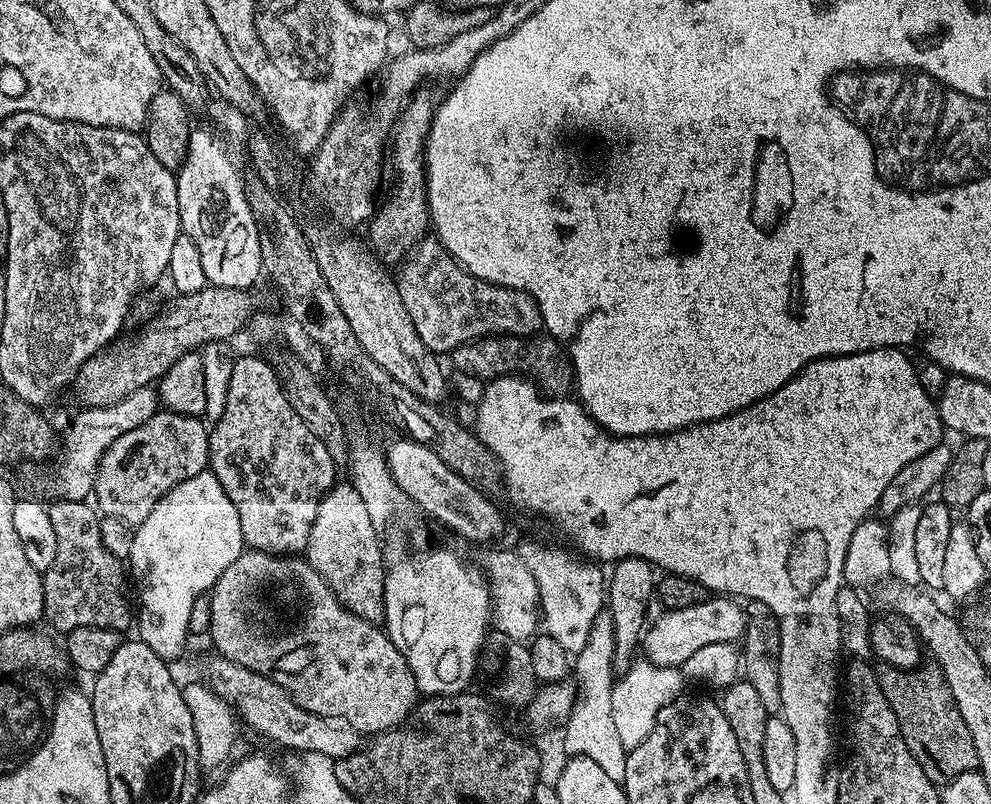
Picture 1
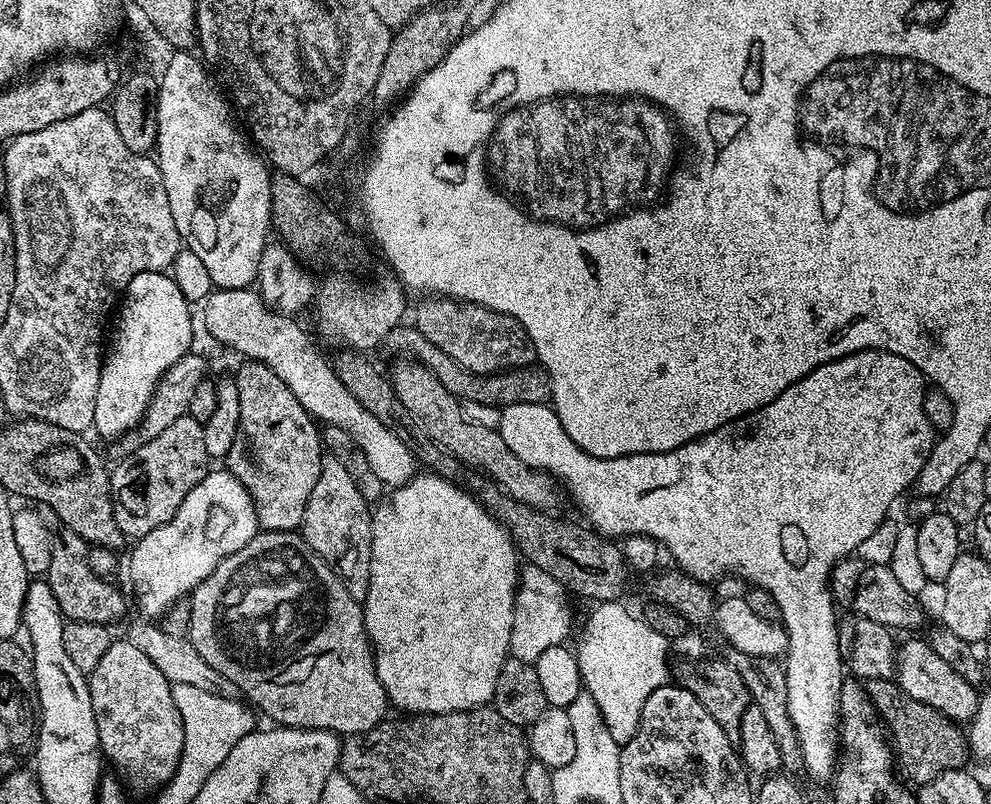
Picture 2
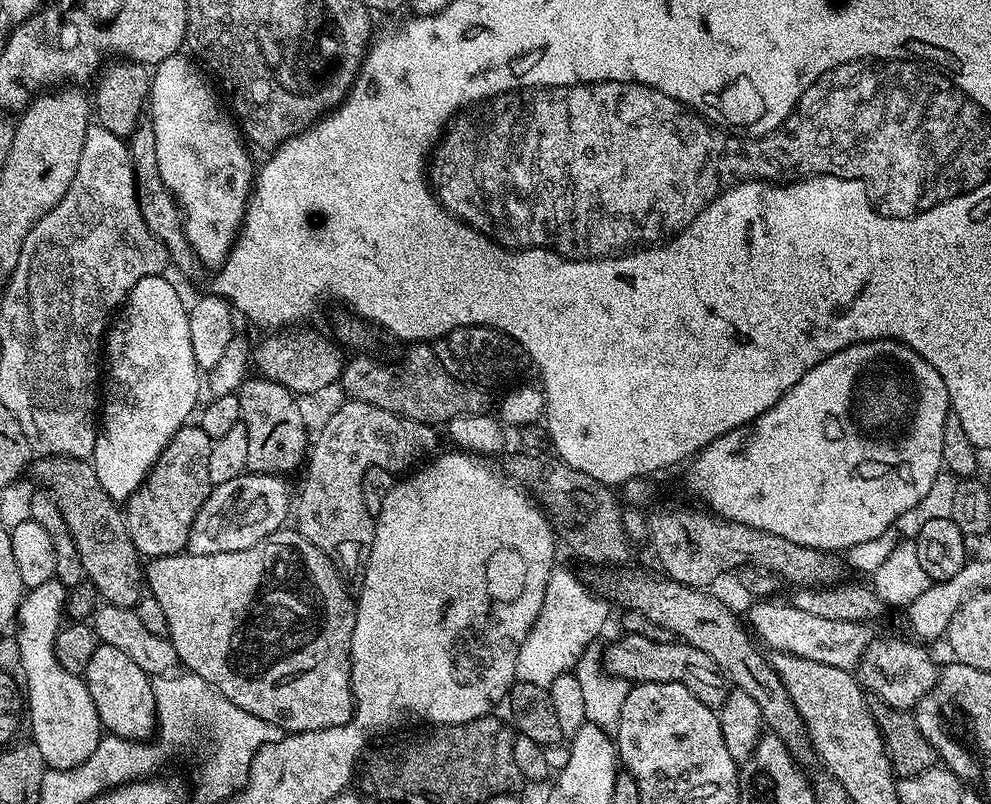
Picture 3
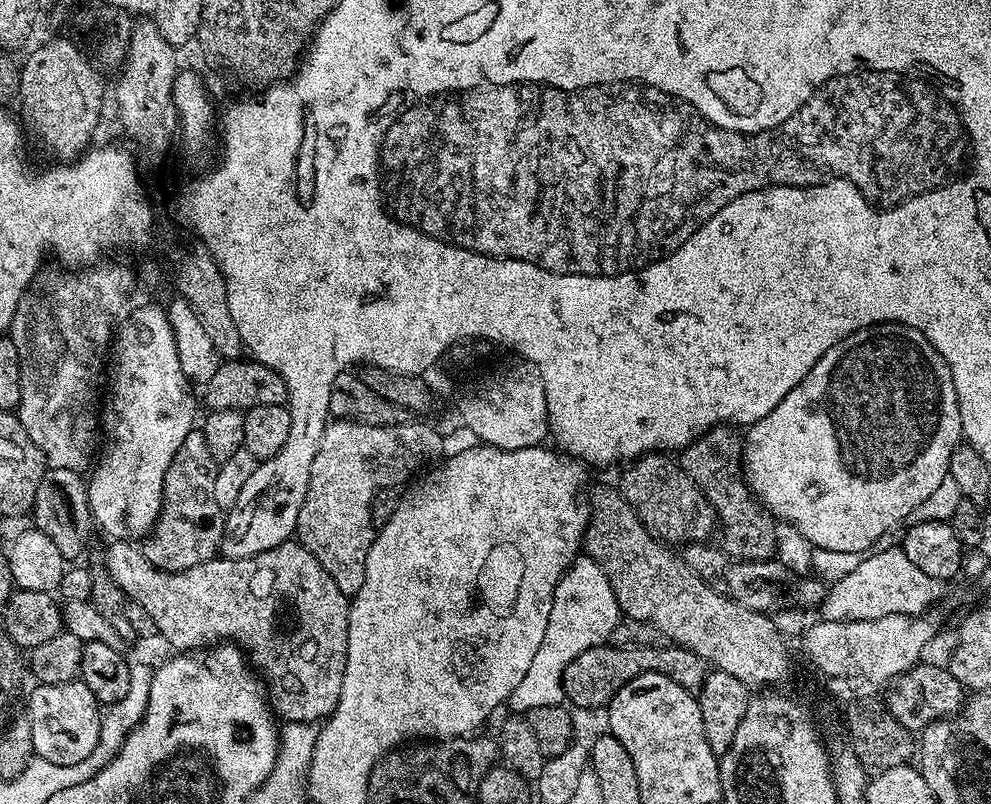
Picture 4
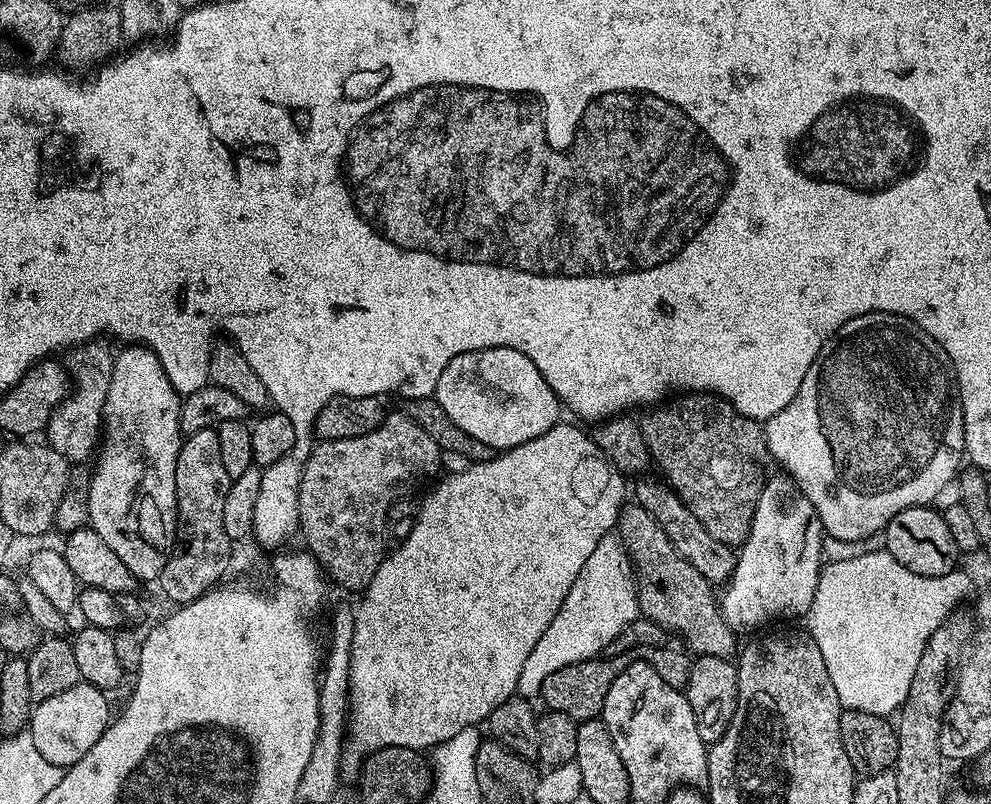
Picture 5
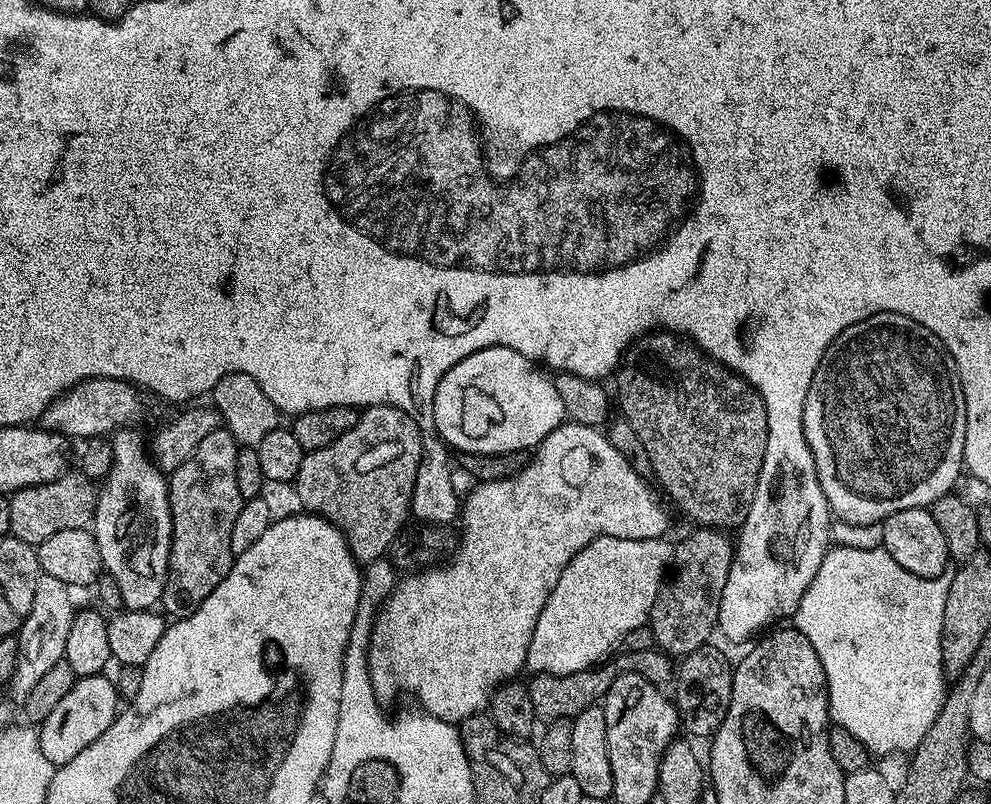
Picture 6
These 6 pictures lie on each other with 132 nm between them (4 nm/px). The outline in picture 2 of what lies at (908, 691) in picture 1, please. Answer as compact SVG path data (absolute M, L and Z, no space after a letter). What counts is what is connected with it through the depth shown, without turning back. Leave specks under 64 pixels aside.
M874 678L867 681L866 687L879 719L886 725L899 763L900 760L904 763L905 770L917 780L917 785L923 786L943 772L967 765L970 760L968 741L962 730L960 733L961 725L957 721L943 716L934 710L934 706L910 698L910 694L903 692L895 679Z

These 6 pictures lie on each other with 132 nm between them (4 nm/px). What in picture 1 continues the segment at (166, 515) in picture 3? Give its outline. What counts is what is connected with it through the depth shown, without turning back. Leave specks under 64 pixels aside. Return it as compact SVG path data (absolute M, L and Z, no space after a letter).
M158 410L142 426L122 434L108 447L96 471L94 504L104 516L122 518L133 526L150 518L150 510L176 484L208 468L208 433L205 421L177 412Z

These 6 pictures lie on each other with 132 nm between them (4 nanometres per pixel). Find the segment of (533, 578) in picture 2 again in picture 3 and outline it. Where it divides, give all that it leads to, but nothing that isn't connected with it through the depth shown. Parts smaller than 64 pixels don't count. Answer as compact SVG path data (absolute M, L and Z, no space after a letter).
M553 568L546 582L546 598L534 626L520 643L516 680L531 684L550 685L559 675L571 673L584 653L593 647L596 635L608 620L609 601L592 591L579 575L568 568Z

